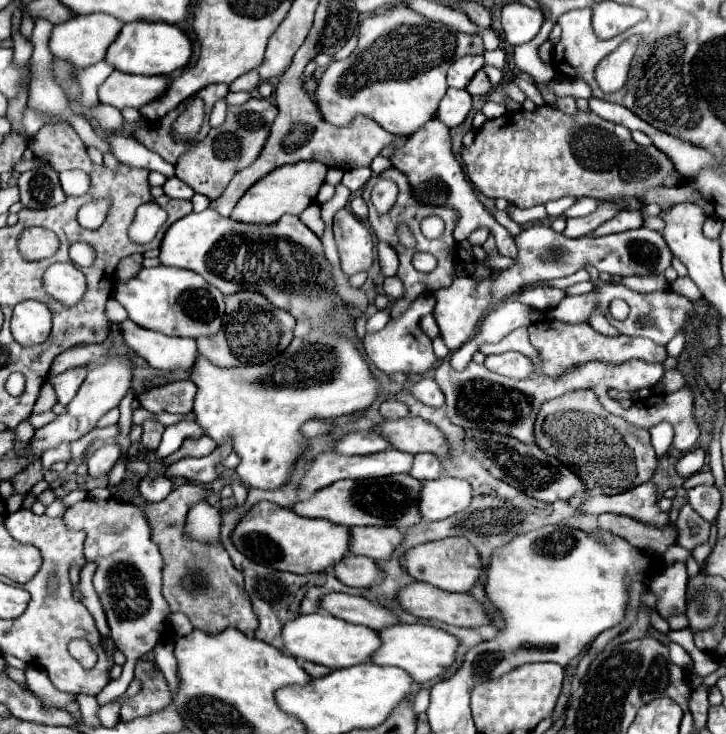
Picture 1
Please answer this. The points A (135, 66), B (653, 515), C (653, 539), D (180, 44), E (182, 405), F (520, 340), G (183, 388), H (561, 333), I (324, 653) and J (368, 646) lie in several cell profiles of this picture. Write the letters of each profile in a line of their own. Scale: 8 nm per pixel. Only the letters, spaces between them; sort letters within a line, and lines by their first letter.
A D
B
C
E G
F
H
I J

